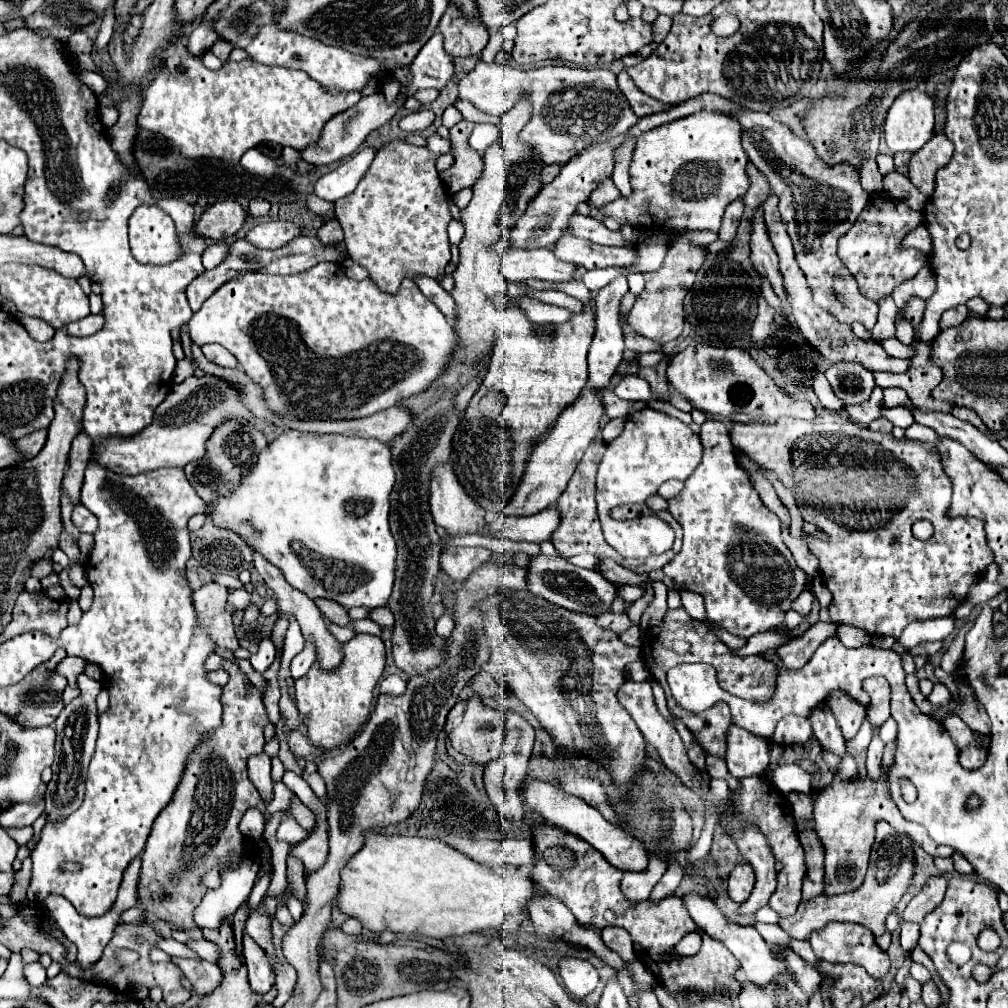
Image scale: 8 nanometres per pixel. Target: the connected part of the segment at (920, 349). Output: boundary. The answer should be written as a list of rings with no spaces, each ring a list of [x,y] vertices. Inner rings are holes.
[[[916,344],[916,356],[912,358],[912,368],[908,374],[890,374],[876,372],[876,382],[882,388],[900,386],[910,396],[912,404],[920,410],[940,410],[950,412],[954,406],[944,400],[932,398],[932,388],[936,388],[942,380],[942,370],[930,358],[932,344]]]

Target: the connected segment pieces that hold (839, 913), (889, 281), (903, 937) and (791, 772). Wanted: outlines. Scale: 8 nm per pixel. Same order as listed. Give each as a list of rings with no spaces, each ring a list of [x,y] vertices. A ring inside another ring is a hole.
[[[880,820],[876,824],[876,846],[870,856],[870,872],[866,874],[864,884],[856,892],[848,894],[818,894],[810,900],[802,900],[798,906],[798,912],[790,918],[780,920],[780,926],[798,940],[806,940],[812,930],[818,930],[826,926],[828,922],[856,922],[872,930],[876,944],[882,950],[888,950],[890,946],[890,932],[886,928],[886,916],[896,908],[904,892],[912,886],[914,880],[914,868],[916,868],[916,856],[914,856],[914,840],[908,834],[900,834],[896,828],[892,828],[888,822]]]
[[[884,192],[870,196],[864,212],[856,218],[852,228],[838,240],[838,256],[848,268],[848,272],[858,282],[862,296],[880,302],[906,280],[914,278],[922,266],[926,266],[926,256],[914,248],[902,248],[902,240],[920,224],[920,212],[912,210],[906,202],[896,198],[884,198]]]
[[[902,924],[902,932],[900,932],[900,946],[906,952],[912,952],[918,946],[918,938],[920,938],[920,926],[918,924]]]
[[[796,764],[774,768],[772,782],[780,790],[780,794],[790,794],[790,792],[810,794],[810,774]]]

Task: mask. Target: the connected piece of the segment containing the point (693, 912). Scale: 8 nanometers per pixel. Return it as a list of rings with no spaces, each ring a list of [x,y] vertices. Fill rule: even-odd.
[[[698,894],[684,896],[684,906],[688,908],[692,920],[694,920],[708,936],[712,936],[714,940],[720,940],[722,944],[726,944],[726,946],[730,948],[730,952],[740,960],[740,968],[744,970],[746,980],[752,982],[754,986],[764,988],[764,986],[768,986],[768,984],[774,980],[776,974],[788,972],[786,964],[784,964],[782,960],[776,960],[776,956],[772,954],[770,946],[766,944],[766,940],[758,934],[758,930],[756,930],[754,926],[742,928],[742,926],[738,926],[738,924],[728,922],[728,920],[722,916],[722,912],[714,906],[712,900],[708,900],[708,898],[704,898],[704,896],[698,896]]]

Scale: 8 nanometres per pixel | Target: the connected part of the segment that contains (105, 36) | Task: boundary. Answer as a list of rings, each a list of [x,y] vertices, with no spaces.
[[[110,6],[104,14],[103,21],[100,26],[99,34],[94,42],[94,49],[96,52],[101,52],[108,46],[113,34],[113,28],[116,21],[115,6]]]

